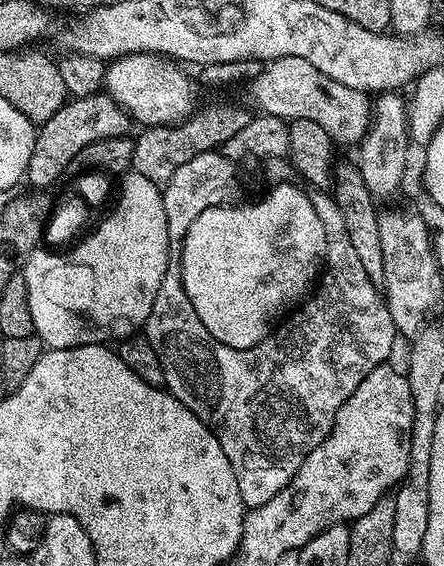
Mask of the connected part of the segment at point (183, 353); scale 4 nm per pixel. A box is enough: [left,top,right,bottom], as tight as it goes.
[144,190,396,509]

